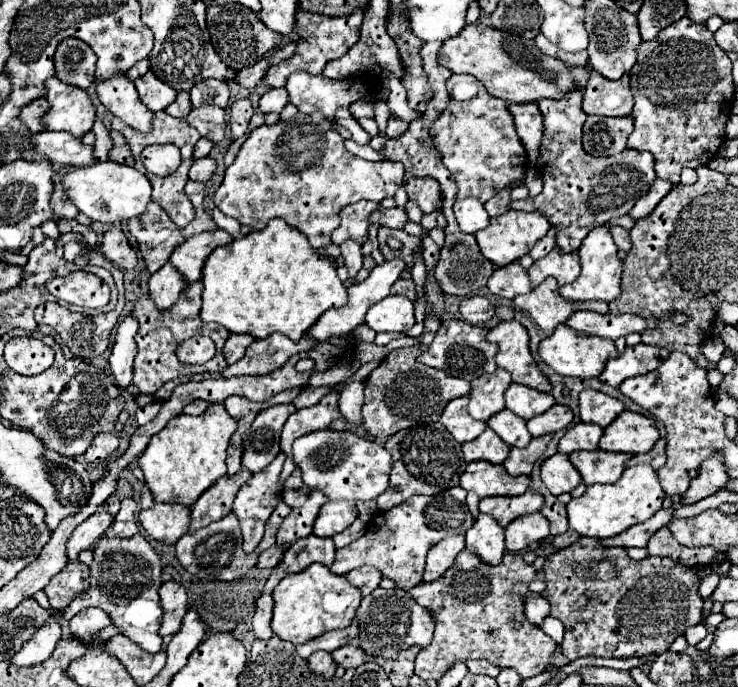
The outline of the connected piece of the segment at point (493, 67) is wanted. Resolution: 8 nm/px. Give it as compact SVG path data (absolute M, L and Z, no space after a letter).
M484 24L466 26L456 38L444 42L438 62L456 74L472 74L478 78L492 96L506 100L508 104L528 104L544 98L560 100L566 92L584 90L590 78L586 66L568 66L558 58L550 58L536 48L534 40L520 38Z

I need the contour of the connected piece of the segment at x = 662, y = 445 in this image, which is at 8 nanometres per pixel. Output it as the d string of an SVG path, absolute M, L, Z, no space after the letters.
M660 438L654 446L652 452L648 454L636 454L628 460L628 466L636 466L636 464L642 464L642 462L648 462L652 464L652 468L662 468L666 464L666 438Z

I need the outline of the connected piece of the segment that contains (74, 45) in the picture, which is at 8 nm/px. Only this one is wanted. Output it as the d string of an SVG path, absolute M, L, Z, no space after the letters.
M66 38L58 44L54 64L56 64L56 76L62 78L64 82L70 82L84 90L94 82L96 54L86 42L78 38Z

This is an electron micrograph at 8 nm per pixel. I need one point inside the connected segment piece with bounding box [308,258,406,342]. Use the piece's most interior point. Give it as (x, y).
(376, 287)

